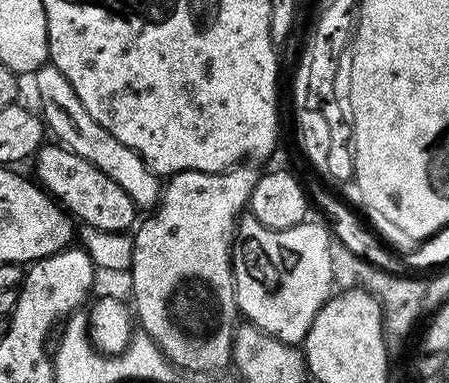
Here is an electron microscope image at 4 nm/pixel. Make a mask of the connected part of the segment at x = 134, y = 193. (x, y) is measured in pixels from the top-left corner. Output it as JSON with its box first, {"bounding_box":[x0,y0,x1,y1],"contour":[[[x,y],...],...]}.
{"bounding_box":[35,62,163,210],"contour":[[[52,62],[45,63],[35,74],[37,80],[37,96],[41,99],[40,115],[43,123],[50,133],[53,132],[58,141],[70,148],[79,158],[87,158],[95,170],[103,170],[115,186],[120,186],[131,198],[131,202],[138,210],[152,210],[157,207],[157,201],[161,199],[163,191],[162,177],[153,172],[143,162],[141,155],[119,142],[119,138],[111,138],[87,110],[83,110],[83,102],[79,102],[79,94],[75,94],[75,89],[71,87],[71,82],[59,74],[59,70]]]}

